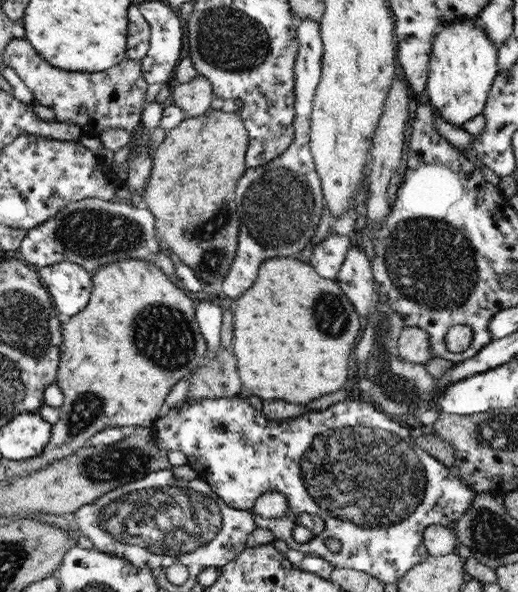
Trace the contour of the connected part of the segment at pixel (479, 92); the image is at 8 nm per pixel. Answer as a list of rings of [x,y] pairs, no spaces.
[[[458,18],[444,24],[432,40],[426,95],[444,120],[461,127],[482,113],[492,82],[498,75],[498,50],[476,18]]]

